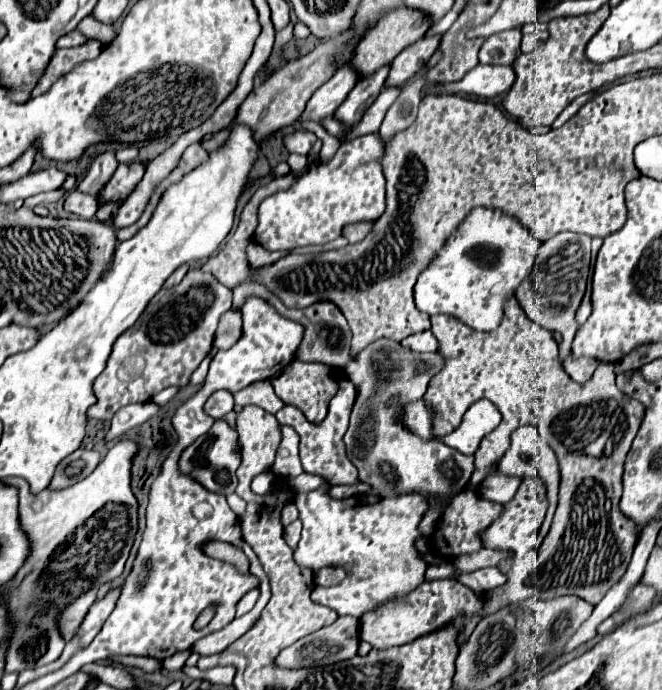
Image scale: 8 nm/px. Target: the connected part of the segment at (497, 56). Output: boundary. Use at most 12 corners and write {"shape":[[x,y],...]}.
{"shape":[[522,30],[487,38],[481,64],[512,64],[520,56]]}

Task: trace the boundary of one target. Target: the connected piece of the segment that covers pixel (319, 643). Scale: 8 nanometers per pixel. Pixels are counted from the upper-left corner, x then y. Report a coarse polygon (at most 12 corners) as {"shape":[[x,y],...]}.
{"shape":[[348,616],[300,638],[278,668],[328,666],[358,652]]}

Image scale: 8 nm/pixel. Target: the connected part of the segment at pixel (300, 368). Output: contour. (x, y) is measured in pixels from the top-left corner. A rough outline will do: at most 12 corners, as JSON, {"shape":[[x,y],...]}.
{"shape":[[294,360],[272,380],[276,395],[314,424],[338,383],[332,367]]}

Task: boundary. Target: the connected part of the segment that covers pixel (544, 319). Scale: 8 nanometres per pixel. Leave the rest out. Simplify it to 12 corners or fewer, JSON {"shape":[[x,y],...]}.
{"shape":[[562,232],[518,288],[524,314],[572,338],[590,236]]}

